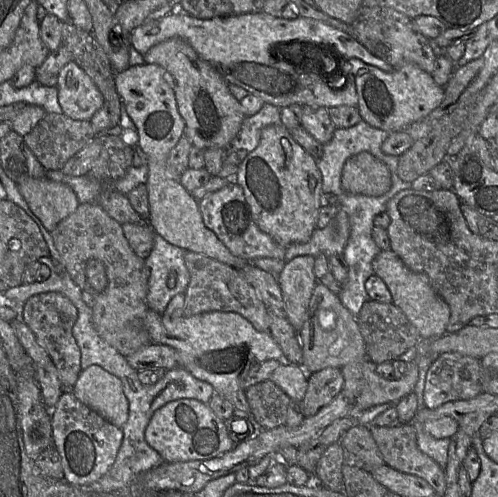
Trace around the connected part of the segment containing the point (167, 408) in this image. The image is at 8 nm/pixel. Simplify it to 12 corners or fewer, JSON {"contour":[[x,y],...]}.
{"contour":[[196,399],[153,414],[145,440],[166,462],[232,450],[225,421]]}

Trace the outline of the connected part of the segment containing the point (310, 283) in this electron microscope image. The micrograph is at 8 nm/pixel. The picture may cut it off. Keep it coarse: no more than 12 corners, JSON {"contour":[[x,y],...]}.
{"contour":[[314,256],[285,262],[278,276],[286,318],[297,333],[318,282]]}

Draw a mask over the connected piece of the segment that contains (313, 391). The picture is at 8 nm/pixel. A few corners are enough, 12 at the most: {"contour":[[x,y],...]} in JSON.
{"contour":[[341,368],[308,375],[305,417],[314,416],[343,389]]}

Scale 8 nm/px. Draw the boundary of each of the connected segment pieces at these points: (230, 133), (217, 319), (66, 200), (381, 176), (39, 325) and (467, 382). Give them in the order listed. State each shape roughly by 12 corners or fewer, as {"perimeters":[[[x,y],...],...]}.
{"perimeters":[[[185,40],[143,54],[164,68],[193,147],[226,149],[245,118]],[[149,309],[151,342],[252,413],[241,382],[272,359],[290,363],[269,332],[238,313],[168,319]],[[47,177],[19,190],[50,232],[80,205],[70,186]],[[369,152],[350,157],[341,186],[379,197],[391,185],[387,165]],[[58,292],[33,295],[22,320],[47,350],[64,390],[81,373],[77,307]],[[444,353],[429,367],[424,407],[482,393],[481,361]]]}

